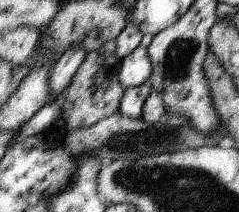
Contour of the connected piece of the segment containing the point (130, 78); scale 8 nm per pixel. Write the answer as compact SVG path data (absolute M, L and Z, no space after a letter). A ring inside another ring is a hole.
M139 45L130 56L121 59L119 80L124 89L142 85L151 76L151 61L147 47Z

